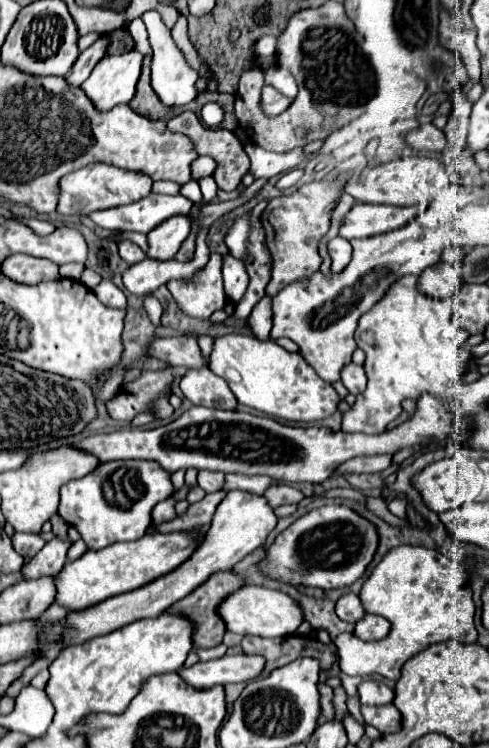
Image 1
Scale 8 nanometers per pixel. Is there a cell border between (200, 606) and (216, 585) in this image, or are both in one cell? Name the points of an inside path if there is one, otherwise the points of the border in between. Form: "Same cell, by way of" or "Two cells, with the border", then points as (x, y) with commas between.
Same cell, by way of (211, 595)

